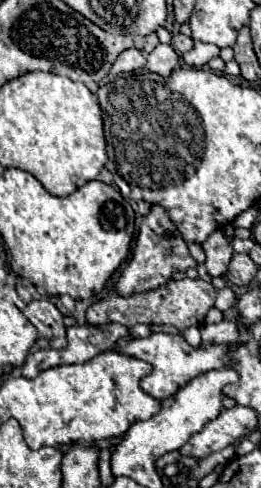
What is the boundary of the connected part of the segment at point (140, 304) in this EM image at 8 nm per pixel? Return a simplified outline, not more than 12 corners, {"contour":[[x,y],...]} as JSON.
{"contour":[[170,279],[130,297],[108,295],[88,323],[204,325],[216,289]]}

